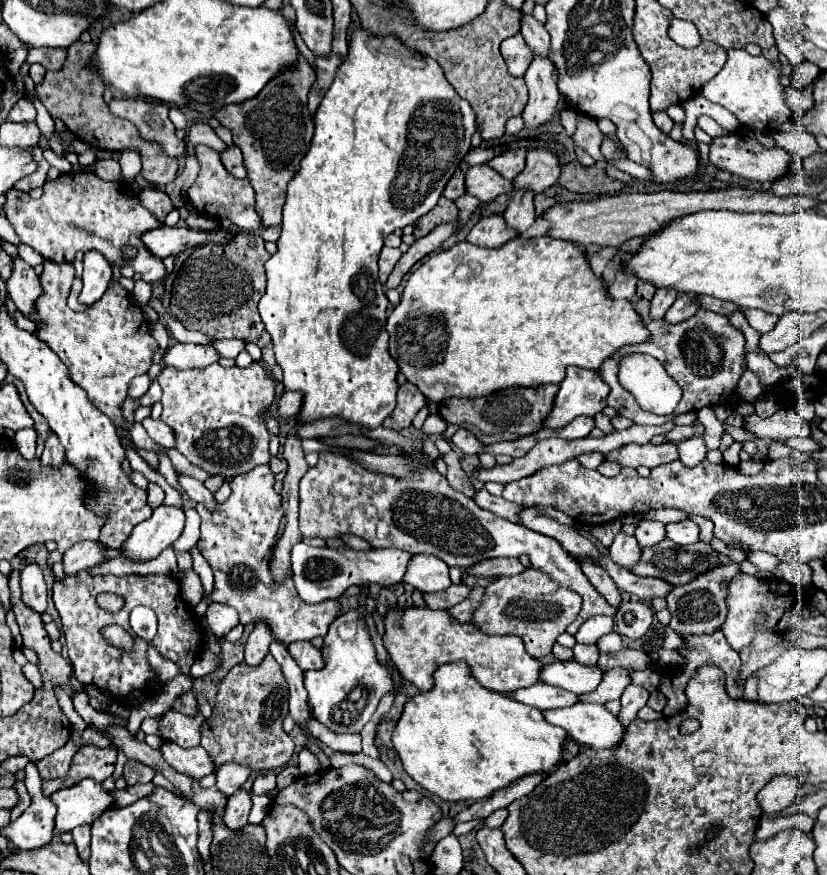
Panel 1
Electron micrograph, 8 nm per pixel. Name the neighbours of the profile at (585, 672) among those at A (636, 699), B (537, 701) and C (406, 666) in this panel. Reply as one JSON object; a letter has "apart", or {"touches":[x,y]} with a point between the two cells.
{"A":"apart","B":{"touches":[560,688]},"C":{"touches":[540,673]}}

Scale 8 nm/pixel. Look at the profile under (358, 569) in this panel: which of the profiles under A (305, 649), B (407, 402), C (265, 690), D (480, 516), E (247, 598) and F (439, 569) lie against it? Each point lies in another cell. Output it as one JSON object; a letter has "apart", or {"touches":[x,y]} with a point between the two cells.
{"A":"apart","B":"apart","C":"apart","D":{"touches":[393,547]},"E":{"touches":[299,595]},"F":{"touches":[406,567]}}

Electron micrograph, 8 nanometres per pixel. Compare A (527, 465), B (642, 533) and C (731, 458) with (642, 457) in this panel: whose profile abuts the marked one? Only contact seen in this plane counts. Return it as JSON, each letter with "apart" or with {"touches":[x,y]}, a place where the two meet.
{"A":{"touches":[626,444]},"B":"apart","C":"apart"}

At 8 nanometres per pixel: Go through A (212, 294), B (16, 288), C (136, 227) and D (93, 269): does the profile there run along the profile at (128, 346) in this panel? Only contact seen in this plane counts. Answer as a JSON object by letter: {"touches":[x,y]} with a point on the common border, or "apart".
{"A":"apart","B":{"touches":[38,299]},"C":{"touches":[58,262]},"D":{"touches":[102,294]}}

